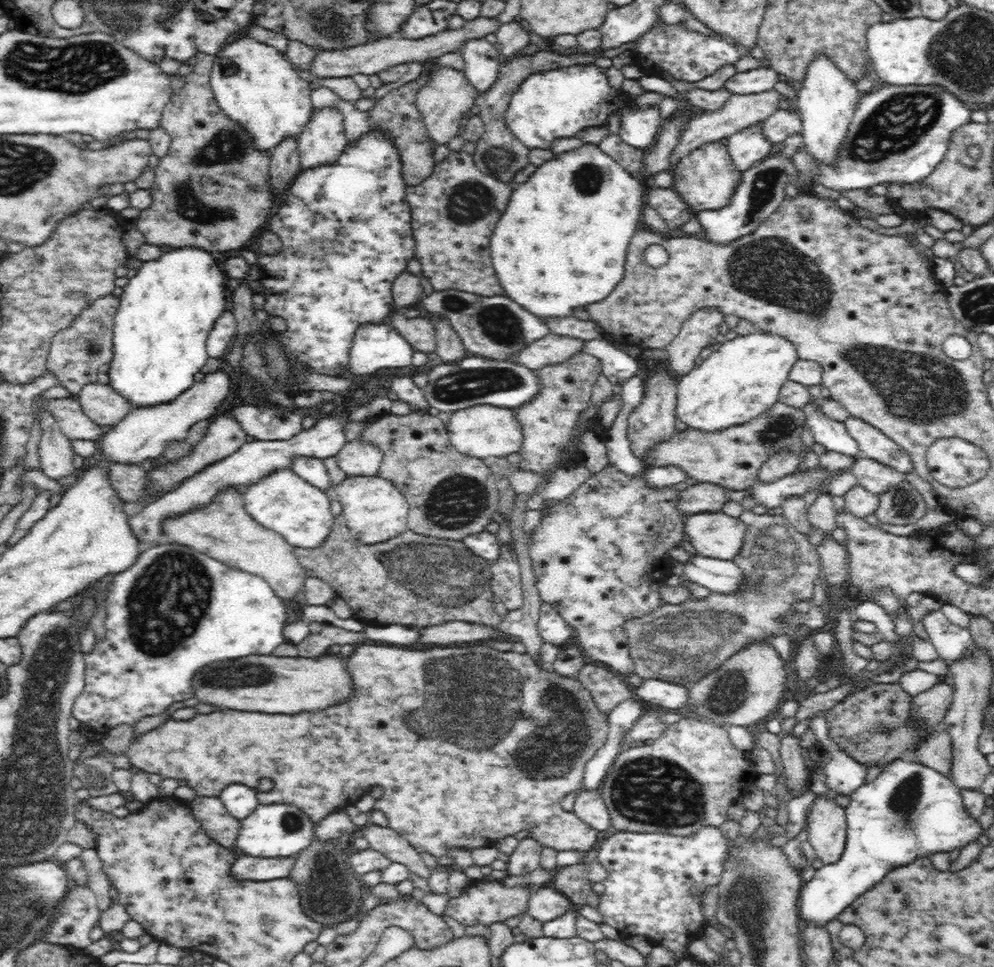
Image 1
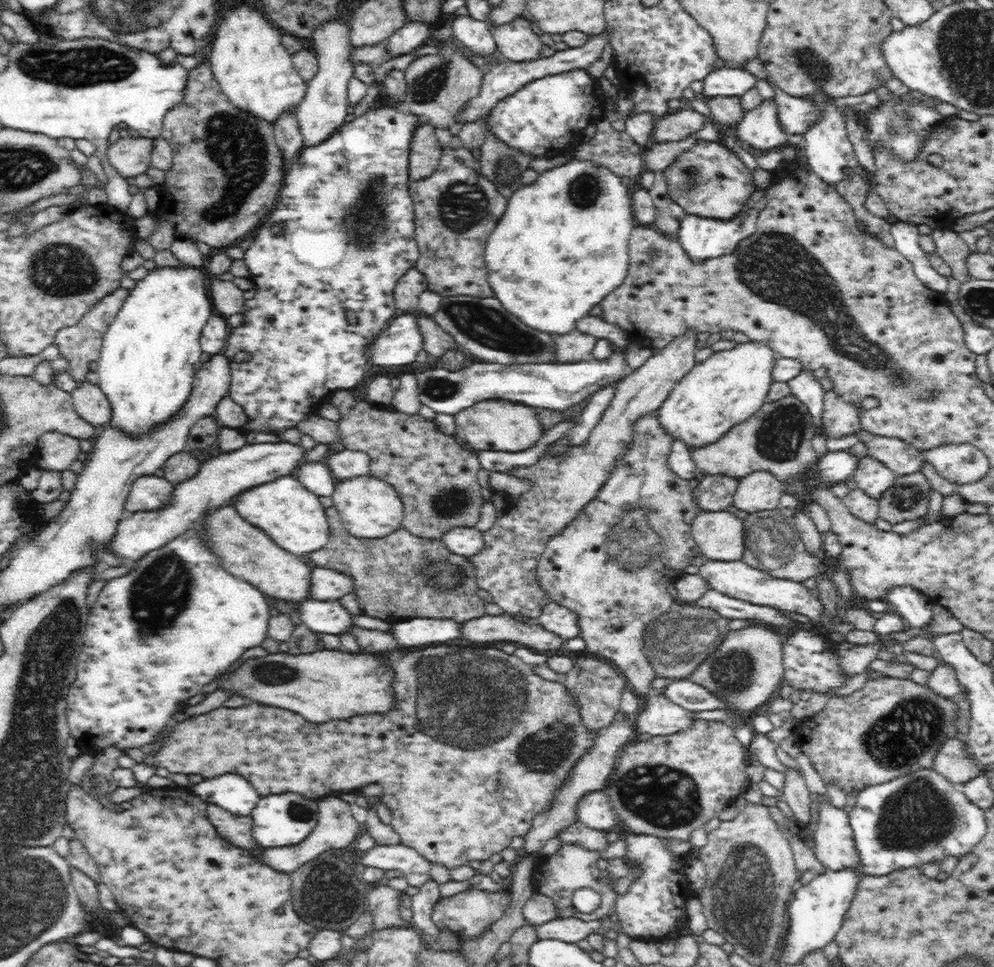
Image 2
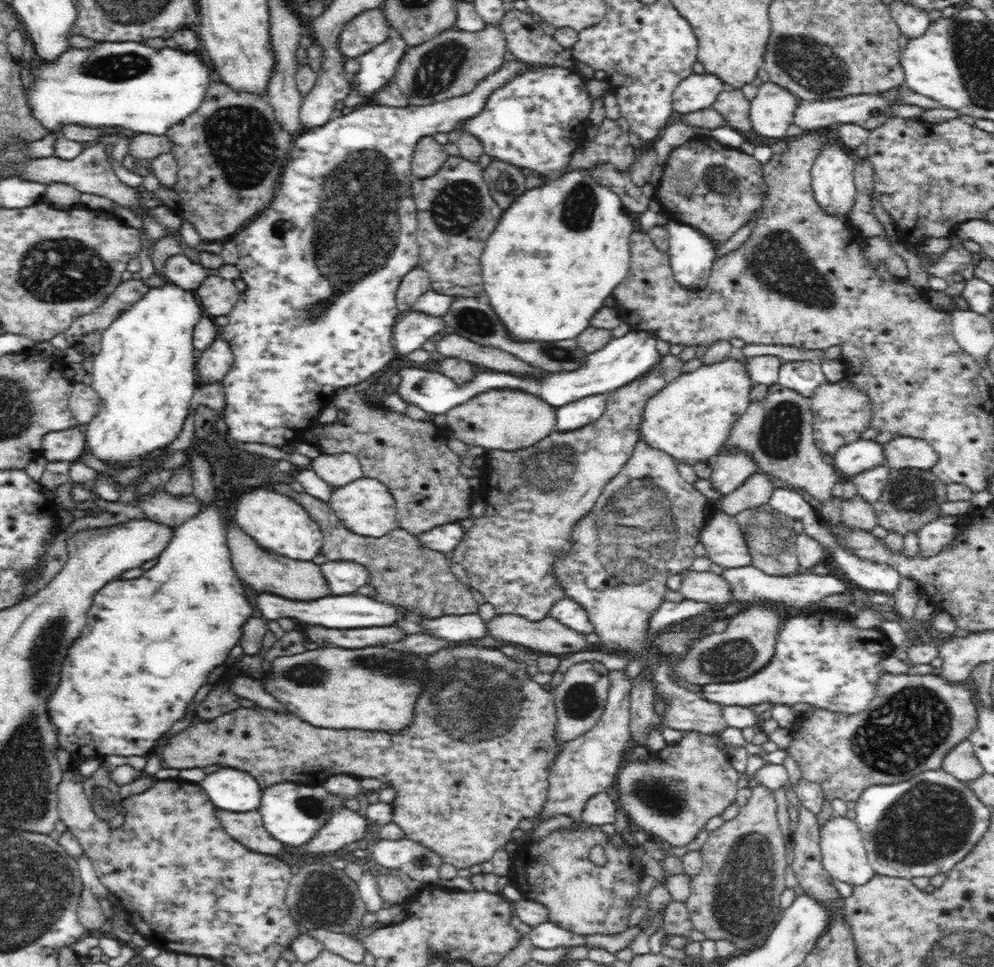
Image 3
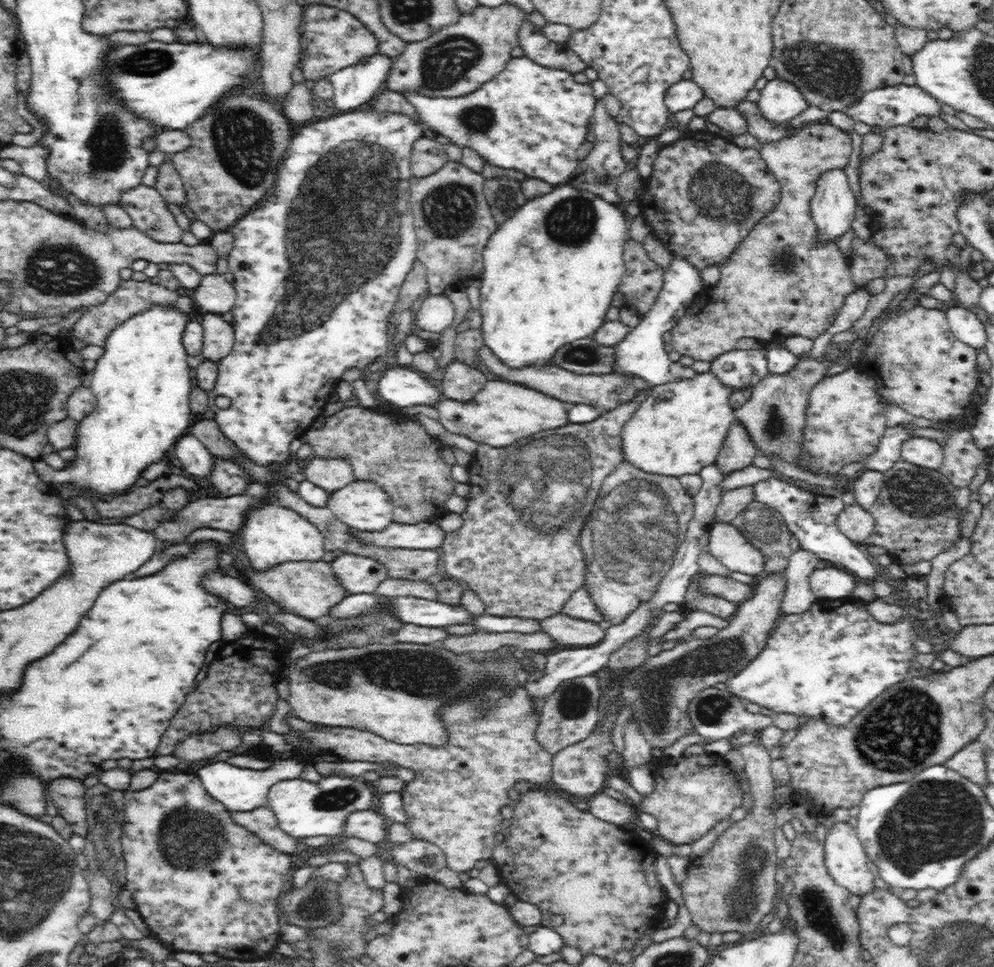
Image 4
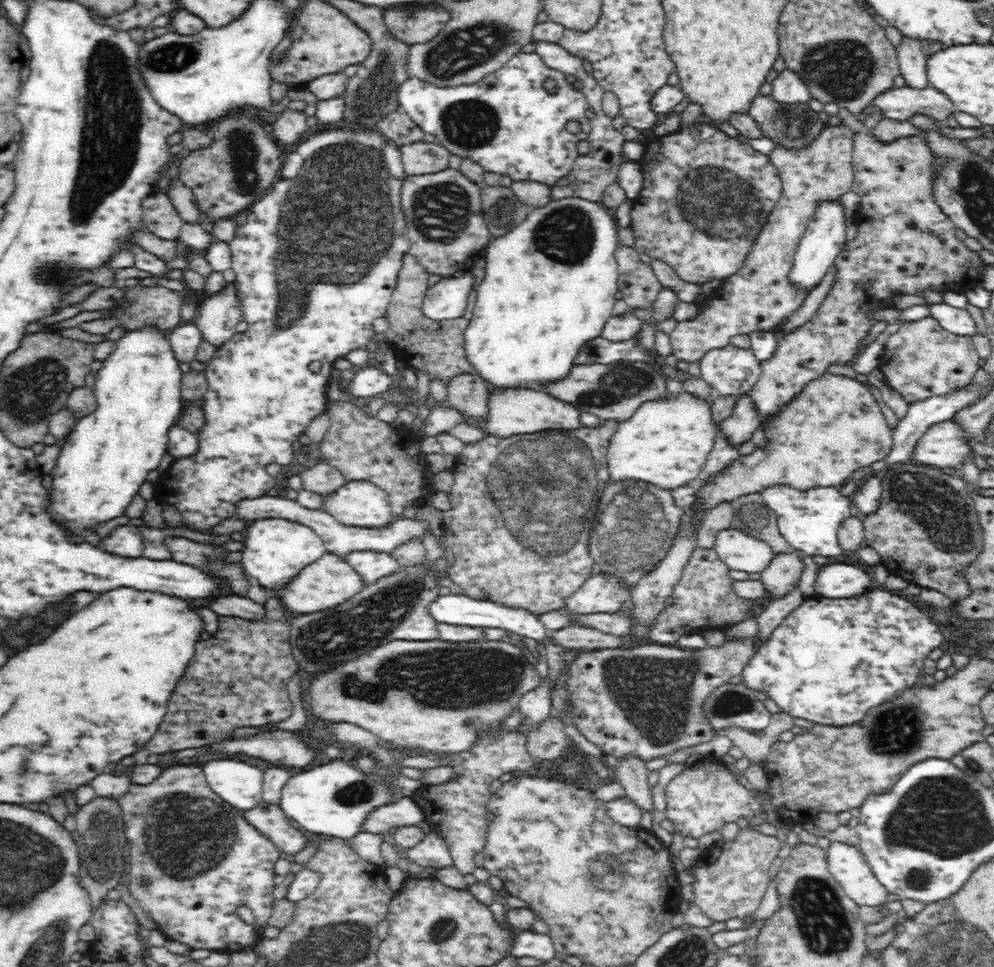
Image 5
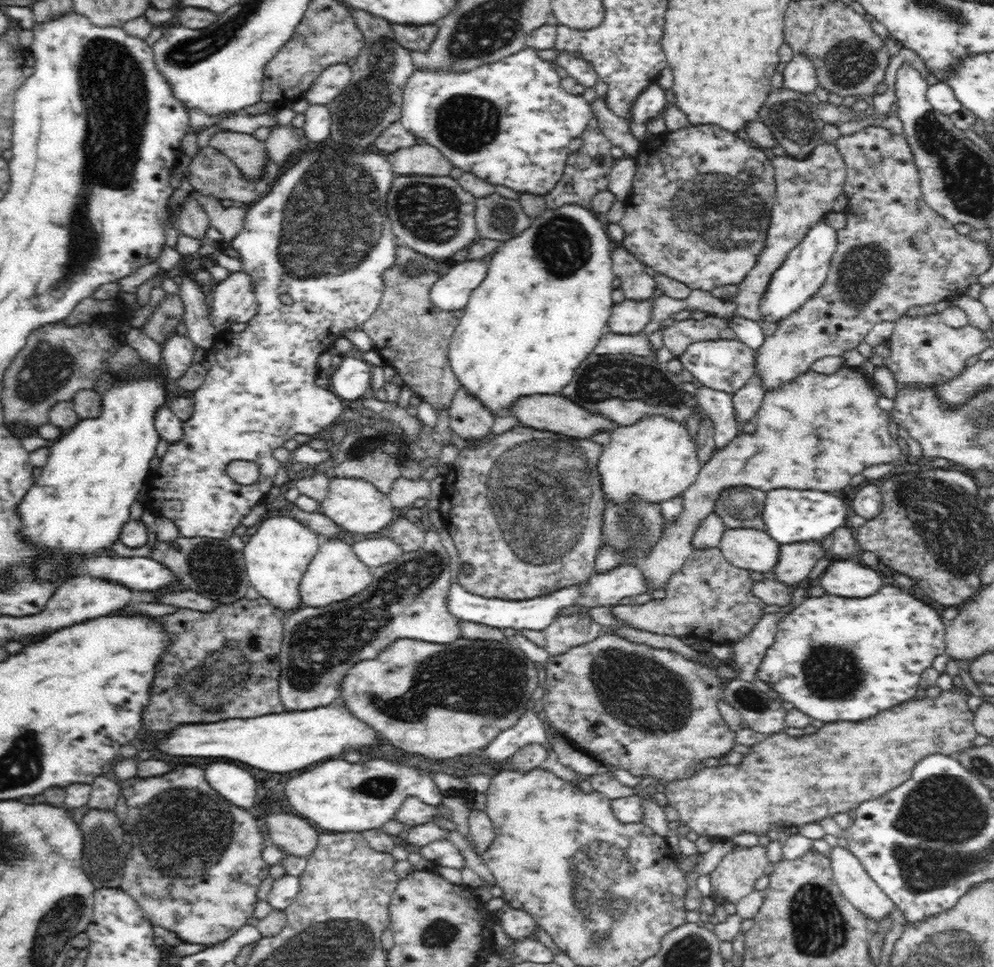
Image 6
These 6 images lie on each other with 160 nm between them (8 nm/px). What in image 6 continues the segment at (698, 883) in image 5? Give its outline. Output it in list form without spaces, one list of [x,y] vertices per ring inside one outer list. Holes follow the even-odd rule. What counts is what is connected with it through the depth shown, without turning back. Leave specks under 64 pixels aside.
[[[764,836],[757,846],[738,846],[735,845],[732,851],[725,855],[714,870],[711,871],[711,883],[714,887],[714,894],[726,902],[737,903],[740,898],[748,896],[754,890],[754,882],[760,880],[756,878],[756,872],[764,877],[764,870],[768,870],[768,843],[769,837]]]

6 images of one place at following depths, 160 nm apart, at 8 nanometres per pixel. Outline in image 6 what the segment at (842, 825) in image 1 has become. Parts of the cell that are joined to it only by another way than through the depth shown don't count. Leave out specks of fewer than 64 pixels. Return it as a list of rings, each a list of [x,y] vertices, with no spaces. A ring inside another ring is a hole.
[[[847,847],[832,848],[829,859],[836,881],[844,898],[856,907],[867,919],[876,923],[891,916],[894,903],[872,880],[863,863]]]

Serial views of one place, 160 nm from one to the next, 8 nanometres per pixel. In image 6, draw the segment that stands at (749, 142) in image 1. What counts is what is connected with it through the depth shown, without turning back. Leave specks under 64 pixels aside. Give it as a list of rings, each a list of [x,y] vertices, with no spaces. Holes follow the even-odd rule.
[[[794,53],[792,59],[787,62],[783,70],[783,86],[802,94],[814,92],[814,88],[819,84],[817,70],[811,58],[804,54]]]

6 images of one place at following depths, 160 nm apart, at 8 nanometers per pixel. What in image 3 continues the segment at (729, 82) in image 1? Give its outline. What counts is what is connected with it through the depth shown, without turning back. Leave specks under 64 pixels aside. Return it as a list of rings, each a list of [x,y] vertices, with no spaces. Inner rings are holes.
[[[694,73],[680,82],[672,94],[671,103],[676,115],[710,109],[716,96],[724,90],[729,87],[716,75]]]

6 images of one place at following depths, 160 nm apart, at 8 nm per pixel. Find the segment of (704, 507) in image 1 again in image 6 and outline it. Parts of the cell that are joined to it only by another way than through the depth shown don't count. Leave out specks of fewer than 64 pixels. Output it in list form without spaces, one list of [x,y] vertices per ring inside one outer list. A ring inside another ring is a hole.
[[[754,372],[754,376],[750,376],[750,380],[732,395],[735,419],[738,422],[754,419],[765,393],[761,378]]]

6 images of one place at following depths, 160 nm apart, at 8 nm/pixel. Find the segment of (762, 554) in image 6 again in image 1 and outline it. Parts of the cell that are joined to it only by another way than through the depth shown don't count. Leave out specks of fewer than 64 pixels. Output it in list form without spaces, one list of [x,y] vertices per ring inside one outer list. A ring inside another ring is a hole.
[[[722,511],[687,515],[685,536],[697,554],[721,561],[732,561],[739,555],[747,526],[739,518]]]

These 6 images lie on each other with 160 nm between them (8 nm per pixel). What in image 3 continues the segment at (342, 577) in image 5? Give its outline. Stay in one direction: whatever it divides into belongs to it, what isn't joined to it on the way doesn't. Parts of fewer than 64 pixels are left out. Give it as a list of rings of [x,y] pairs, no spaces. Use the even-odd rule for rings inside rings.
[[[228,526],[227,545],[230,546],[231,563],[240,580],[258,592],[270,594],[291,601],[313,601],[332,595],[320,565],[313,561],[297,561],[272,551],[266,551],[258,542],[250,538],[239,526]]]

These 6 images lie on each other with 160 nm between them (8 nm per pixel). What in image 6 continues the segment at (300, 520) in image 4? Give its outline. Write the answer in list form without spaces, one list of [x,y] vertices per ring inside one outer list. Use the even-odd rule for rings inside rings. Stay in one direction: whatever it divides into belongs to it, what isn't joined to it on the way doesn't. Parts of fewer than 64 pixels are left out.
[[[276,516],[263,519],[259,528],[245,544],[243,555],[251,586],[260,596],[267,598],[273,607],[282,610],[295,610],[302,606],[300,581],[310,561],[316,556],[322,538],[290,516]]]

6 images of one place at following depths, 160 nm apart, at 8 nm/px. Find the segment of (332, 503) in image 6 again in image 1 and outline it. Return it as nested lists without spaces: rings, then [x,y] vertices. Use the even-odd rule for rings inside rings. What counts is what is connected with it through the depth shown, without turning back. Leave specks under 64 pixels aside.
[[[380,475],[346,477],[336,484],[331,496],[341,504],[341,514],[352,536],[364,545],[378,545],[408,530],[409,506],[395,483]]]

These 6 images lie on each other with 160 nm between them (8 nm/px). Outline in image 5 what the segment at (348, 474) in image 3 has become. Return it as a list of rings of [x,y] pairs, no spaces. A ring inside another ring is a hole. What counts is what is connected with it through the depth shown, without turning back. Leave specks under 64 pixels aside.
[[[321,462],[299,474],[300,488],[326,496],[344,486],[347,480],[335,466]]]

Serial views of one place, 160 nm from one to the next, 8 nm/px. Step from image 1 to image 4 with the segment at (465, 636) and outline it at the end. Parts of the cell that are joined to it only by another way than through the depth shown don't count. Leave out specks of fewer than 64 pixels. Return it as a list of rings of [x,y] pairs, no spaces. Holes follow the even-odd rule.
[[[562,613],[541,621],[541,632],[552,640],[554,646],[574,647],[593,647],[608,634],[599,622],[572,618]]]

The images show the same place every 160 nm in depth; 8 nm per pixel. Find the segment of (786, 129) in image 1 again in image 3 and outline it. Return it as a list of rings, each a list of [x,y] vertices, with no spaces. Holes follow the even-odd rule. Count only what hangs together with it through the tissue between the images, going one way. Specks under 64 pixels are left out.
[[[897,89],[876,94],[858,94],[825,101],[801,101],[796,107],[793,123],[798,124],[804,131],[830,129],[835,124],[850,123],[871,130],[892,118],[892,106],[894,105],[904,105],[904,101]]]

